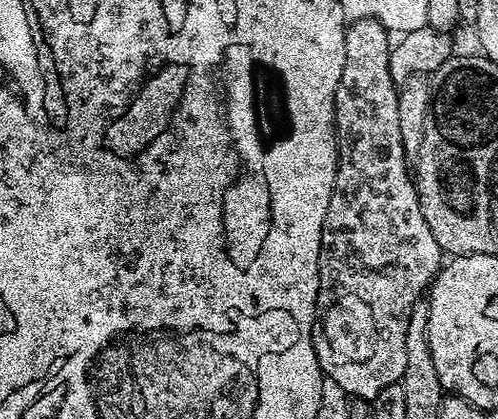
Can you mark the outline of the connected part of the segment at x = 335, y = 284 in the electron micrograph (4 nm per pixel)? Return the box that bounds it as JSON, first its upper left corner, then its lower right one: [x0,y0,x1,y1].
[314,17,444,402]

